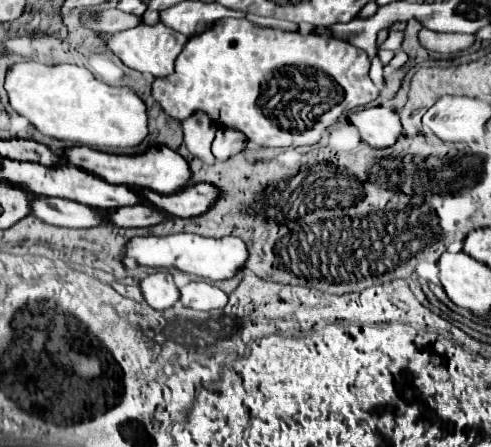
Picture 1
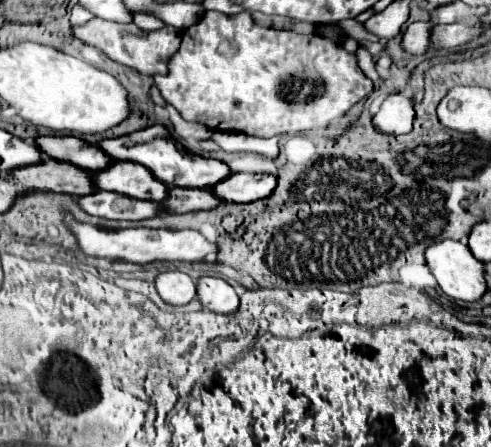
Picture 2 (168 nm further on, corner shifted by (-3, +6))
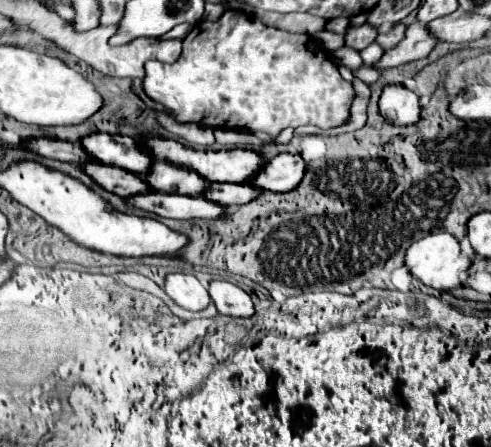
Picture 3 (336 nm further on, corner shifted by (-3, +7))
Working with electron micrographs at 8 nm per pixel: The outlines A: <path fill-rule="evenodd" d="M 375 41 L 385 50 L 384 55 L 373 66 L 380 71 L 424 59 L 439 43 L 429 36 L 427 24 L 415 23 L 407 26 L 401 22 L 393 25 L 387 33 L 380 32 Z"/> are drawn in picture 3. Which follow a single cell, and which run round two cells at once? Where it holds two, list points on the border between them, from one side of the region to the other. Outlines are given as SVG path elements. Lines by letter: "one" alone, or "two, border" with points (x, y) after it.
A: two, border (407, 26), (403, 37), (394, 46), (385, 50)

